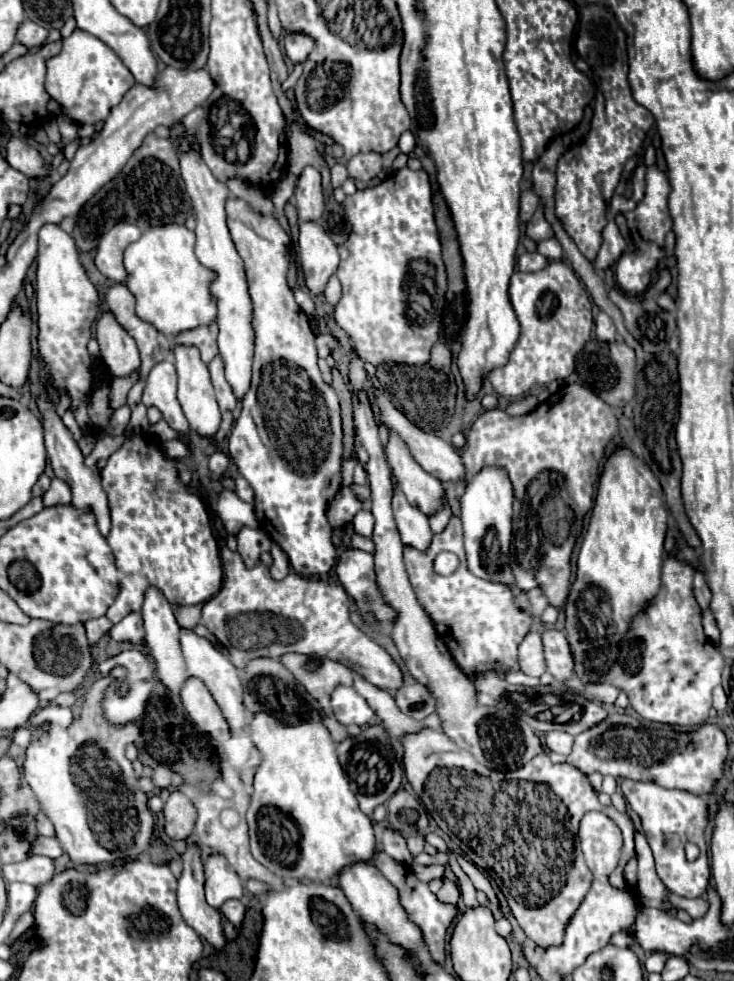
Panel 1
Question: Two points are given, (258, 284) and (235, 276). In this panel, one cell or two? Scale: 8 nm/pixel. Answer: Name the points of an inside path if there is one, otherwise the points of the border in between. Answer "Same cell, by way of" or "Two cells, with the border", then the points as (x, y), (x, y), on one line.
Two cells, with the border (227, 223), (233, 243), (237, 248), (237, 253), (239, 253), (244, 263), (248, 292), (252, 303), (254, 339)

